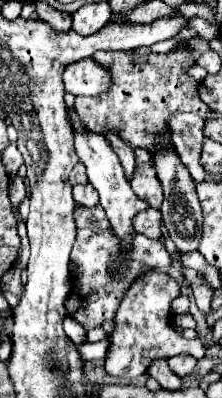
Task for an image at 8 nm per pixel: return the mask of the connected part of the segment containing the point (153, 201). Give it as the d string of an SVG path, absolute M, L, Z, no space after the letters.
M136 148L134 152L136 152L136 172L130 186L140 200L146 200L152 208L160 208L164 192L156 174L156 166L152 164L152 154L142 148Z

